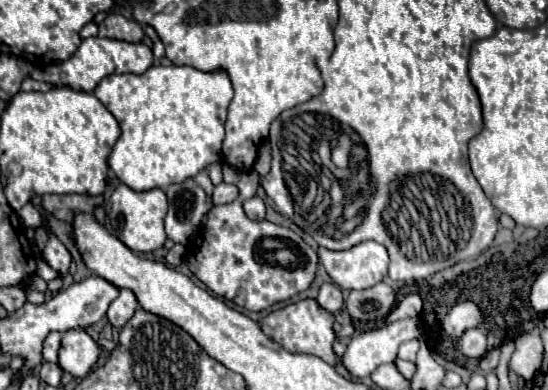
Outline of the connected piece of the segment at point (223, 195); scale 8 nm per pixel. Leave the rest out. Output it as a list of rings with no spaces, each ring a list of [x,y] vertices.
[[[221,182],[219,186],[215,186],[215,190],[213,190],[213,196],[211,196],[211,198],[213,198],[213,204],[215,204],[215,206],[219,206],[219,204],[229,204],[229,202],[233,202],[237,196],[239,196],[237,186]]]

